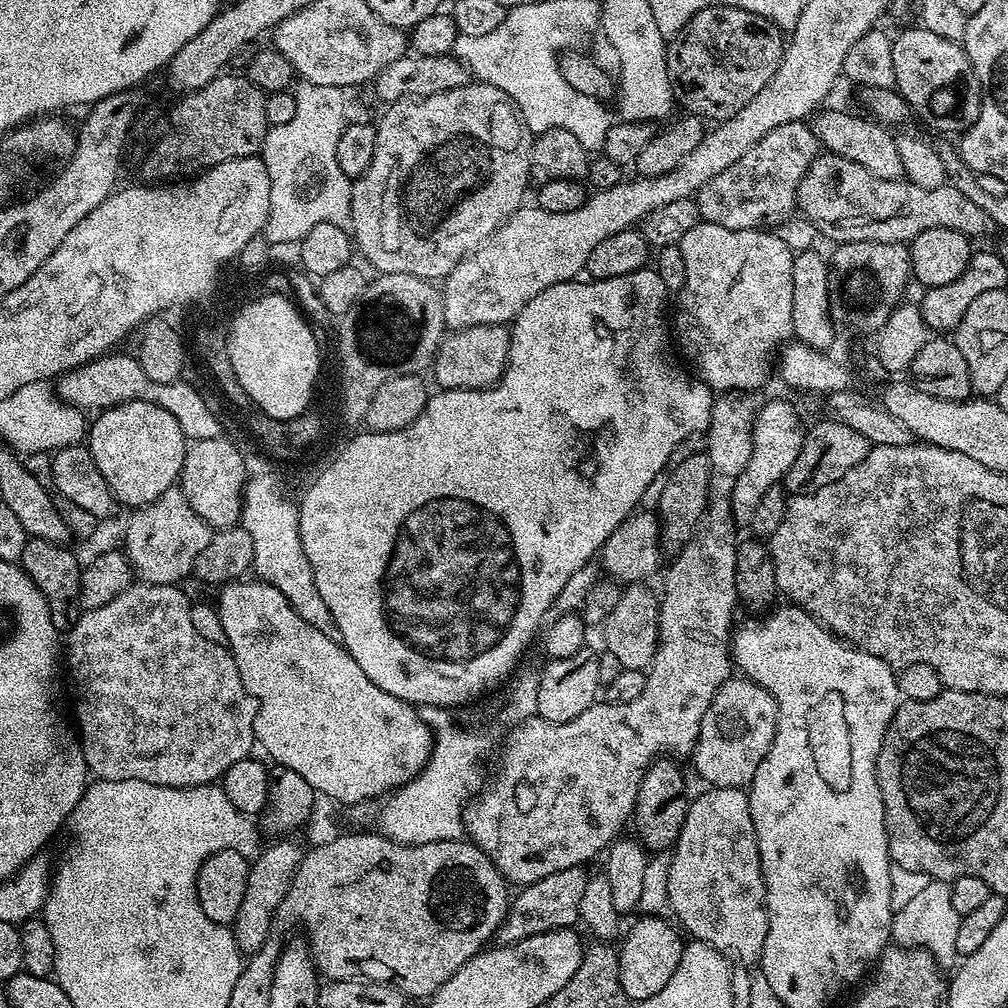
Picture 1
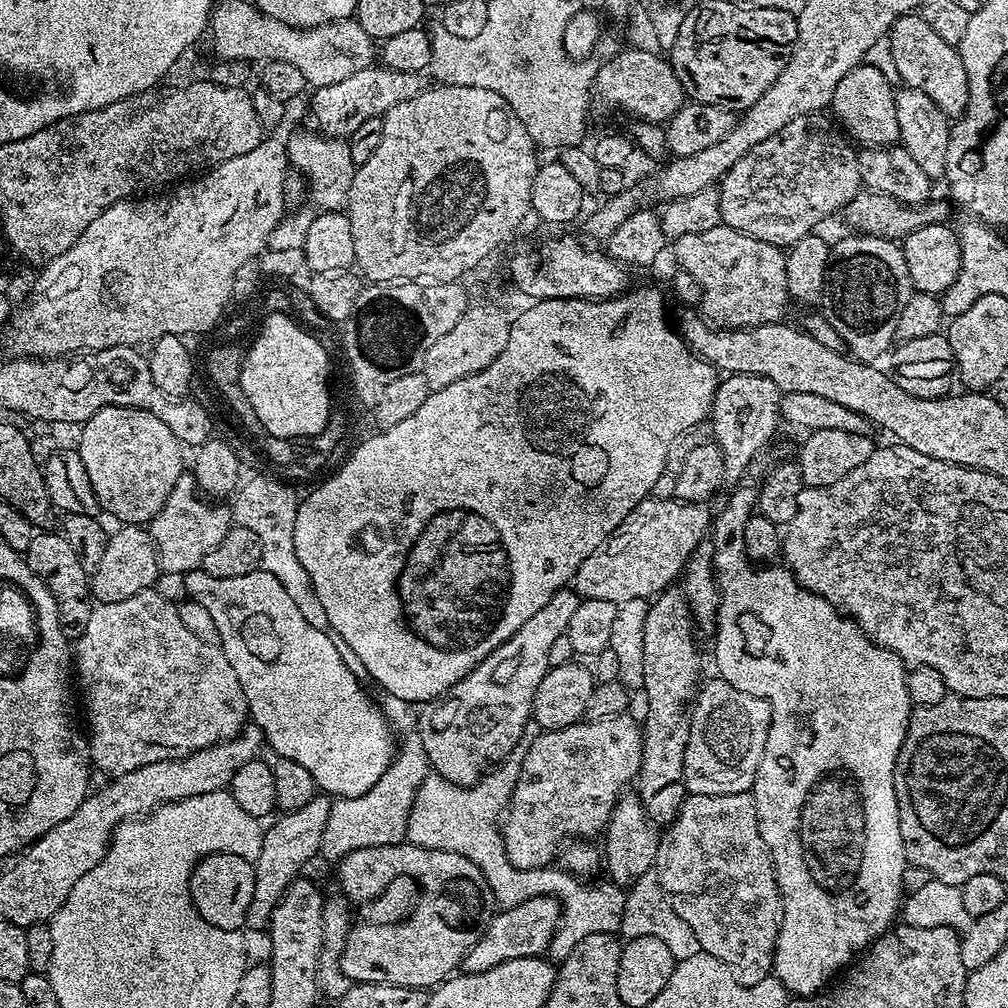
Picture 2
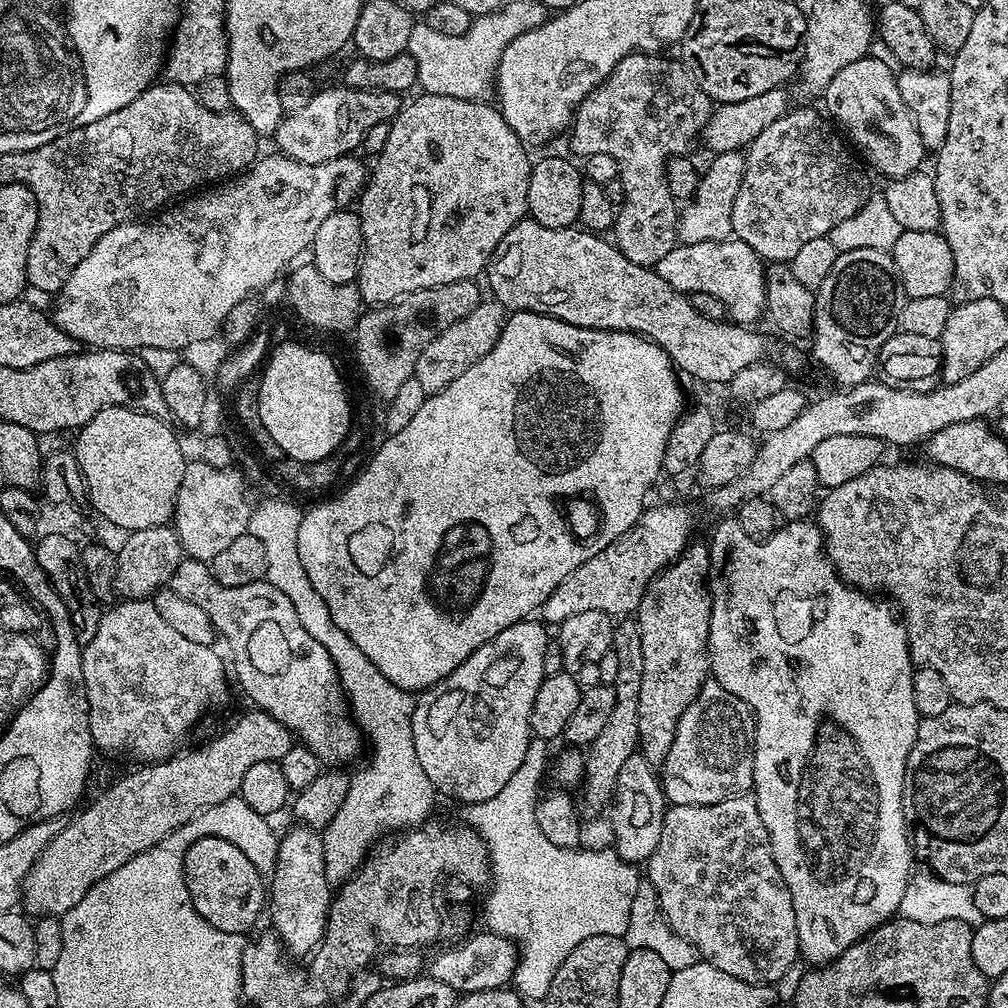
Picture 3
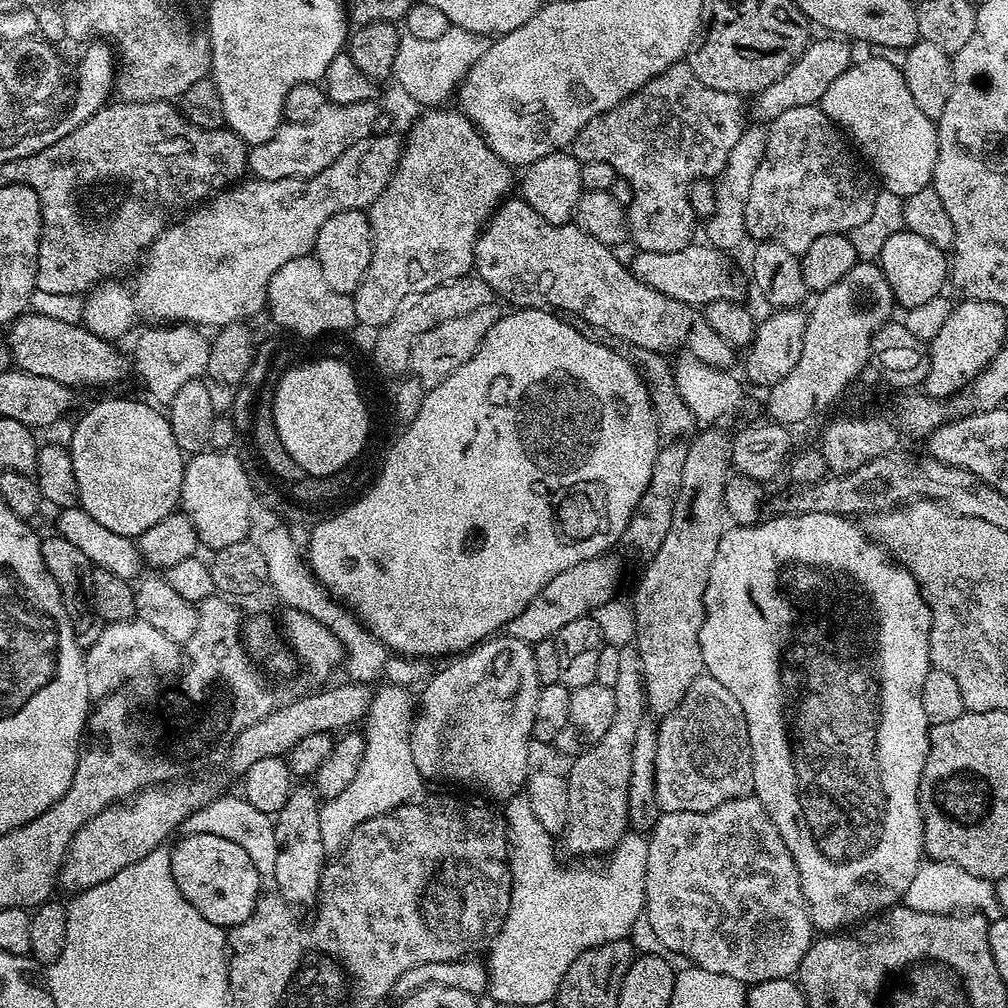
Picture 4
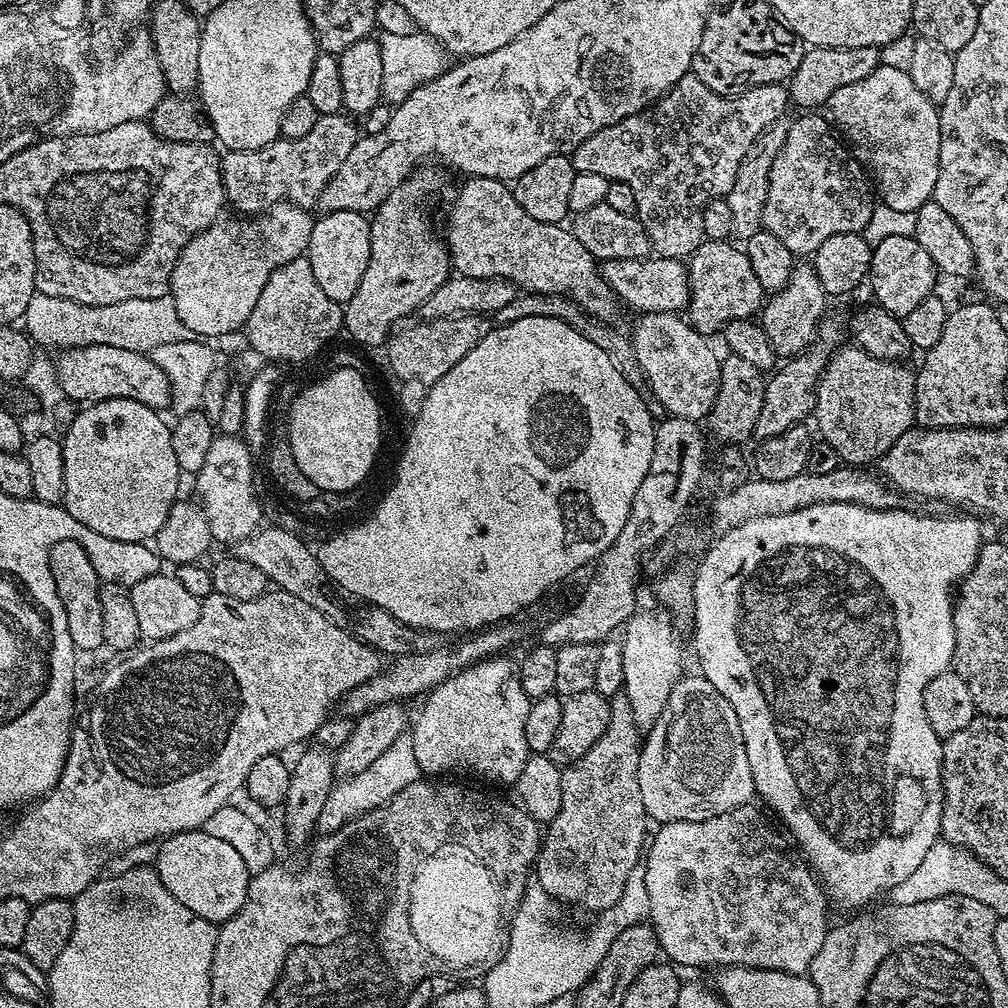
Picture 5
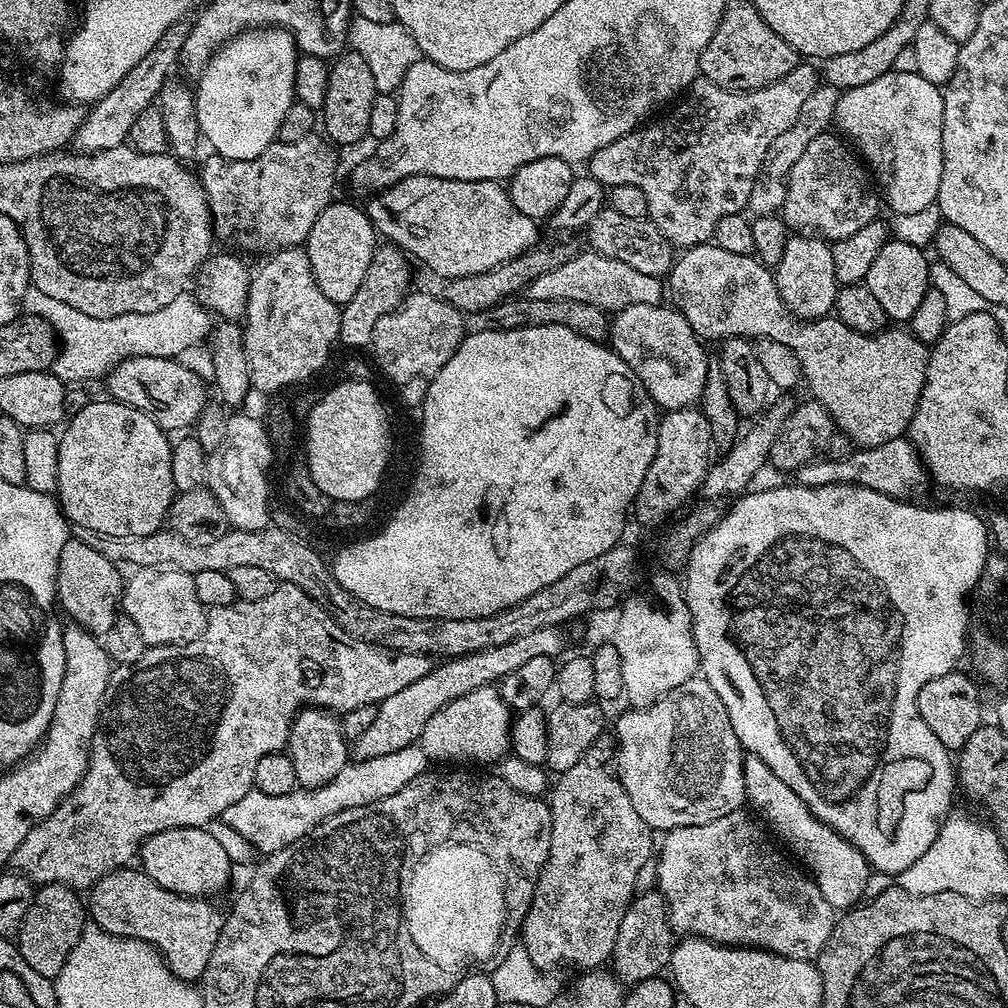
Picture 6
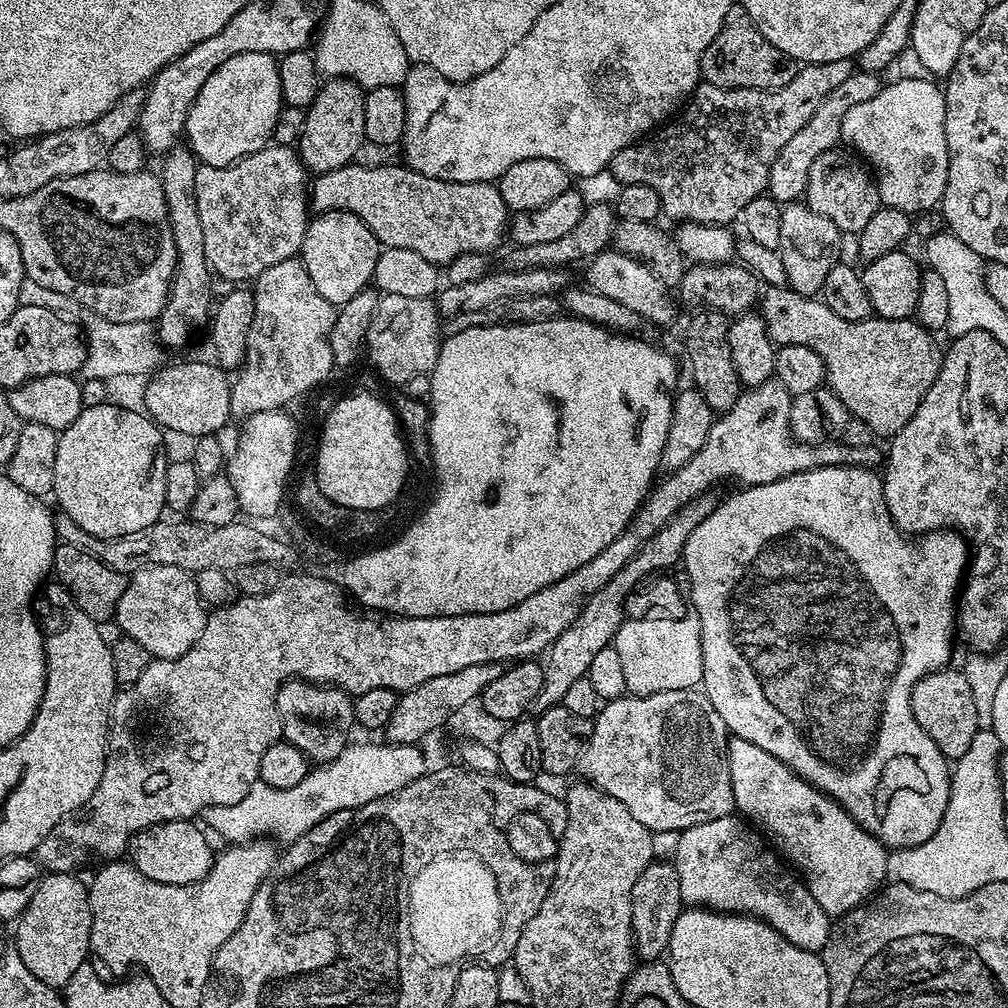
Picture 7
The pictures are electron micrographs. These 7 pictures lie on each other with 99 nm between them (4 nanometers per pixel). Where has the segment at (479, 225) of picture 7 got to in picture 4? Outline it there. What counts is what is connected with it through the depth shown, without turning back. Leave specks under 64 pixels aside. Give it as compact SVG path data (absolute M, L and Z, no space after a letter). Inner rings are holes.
M522 198L505 199L504 203L488 217L484 231L476 239L475 275L480 276L492 288L501 301L509 300L513 309L545 308L560 314L573 312L581 325L589 324L600 332L620 340L624 344L633 344L643 350L672 354L675 348L682 348L687 355L706 363L707 366L727 369L734 349L710 327L703 311L699 307L678 302L658 290L651 288L632 273L631 267L615 256L609 245L590 238L590 234L577 228L575 223L547 224Z

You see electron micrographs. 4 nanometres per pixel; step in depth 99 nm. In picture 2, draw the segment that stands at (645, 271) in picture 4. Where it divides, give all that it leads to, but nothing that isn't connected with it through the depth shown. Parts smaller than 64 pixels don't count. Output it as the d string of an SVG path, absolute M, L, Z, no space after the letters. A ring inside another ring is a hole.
M717 226L714 230L702 230L702 234L685 234L674 242L676 260L683 271L691 274L702 293L698 308L705 320L725 330L757 328L763 324L775 324L781 319L784 307L790 304L786 286L785 253L770 242L750 238L733 228Z

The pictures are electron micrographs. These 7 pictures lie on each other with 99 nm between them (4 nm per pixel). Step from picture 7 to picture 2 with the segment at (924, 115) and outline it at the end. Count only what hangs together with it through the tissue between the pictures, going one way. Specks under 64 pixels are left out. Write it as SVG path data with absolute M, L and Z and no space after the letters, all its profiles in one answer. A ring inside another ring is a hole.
M863 63L857 68L852 68L850 74L846 74L842 78L842 82L838 82L838 86L834 90L830 112L838 124L838 119L840 119L839 127L857 145L882 148L895 145L900 139L894 86L890 82L886 82L886 78L882 78L882 74L869 64Z

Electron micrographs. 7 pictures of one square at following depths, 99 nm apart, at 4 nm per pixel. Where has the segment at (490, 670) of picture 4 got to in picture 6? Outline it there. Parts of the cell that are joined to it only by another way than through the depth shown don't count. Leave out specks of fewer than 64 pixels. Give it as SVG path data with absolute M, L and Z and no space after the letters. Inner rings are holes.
M493 685L479 687L470 694L450 702L442 710L434 714L418 741L419 747L427 754L429 761L436 762L493 762L497 763L509 753L511 747L512 712L503 699L499 689Z

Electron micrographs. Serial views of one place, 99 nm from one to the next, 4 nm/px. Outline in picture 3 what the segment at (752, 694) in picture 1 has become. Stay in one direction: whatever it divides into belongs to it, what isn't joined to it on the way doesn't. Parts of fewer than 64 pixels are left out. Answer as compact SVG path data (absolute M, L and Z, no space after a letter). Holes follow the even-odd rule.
M710 678L700 688L694 702L682 714L676 727L674 742L662 765L662 783L664 799L669 805L694 806L695 804L713 804L725 800L727 796L739 796L747 793L752 786L754 774L754 754L756 753L756 716L752 707L742 698L734 698L715 678Z

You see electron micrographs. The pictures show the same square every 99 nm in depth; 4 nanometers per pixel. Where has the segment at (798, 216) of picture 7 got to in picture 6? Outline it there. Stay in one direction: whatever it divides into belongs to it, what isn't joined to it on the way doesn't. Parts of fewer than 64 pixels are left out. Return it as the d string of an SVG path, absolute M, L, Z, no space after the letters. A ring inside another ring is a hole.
M815 234L789 235L782 260L774 267L778 294L786 310L799 320L822 319L834 309L838 285L832 244Z

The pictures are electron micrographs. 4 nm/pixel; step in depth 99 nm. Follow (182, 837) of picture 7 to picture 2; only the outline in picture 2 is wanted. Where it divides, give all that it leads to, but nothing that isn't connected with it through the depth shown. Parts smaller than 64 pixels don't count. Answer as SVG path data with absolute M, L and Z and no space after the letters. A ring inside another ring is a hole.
M210 852L195 861L188 889L198 914L215 928L231 932L243 929L246 910L250 910L250 898L254 896L255 873L253 861L229 852Z

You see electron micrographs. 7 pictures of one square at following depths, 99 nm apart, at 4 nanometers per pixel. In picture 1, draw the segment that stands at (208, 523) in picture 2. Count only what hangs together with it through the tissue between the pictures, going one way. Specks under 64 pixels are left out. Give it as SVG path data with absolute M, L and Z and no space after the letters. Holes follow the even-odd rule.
M173 486L153 504L137 508L124 528L122 551L132 571L145 584L179 585L192 572L194 562L212 540L213 529L194 514L179 487Z

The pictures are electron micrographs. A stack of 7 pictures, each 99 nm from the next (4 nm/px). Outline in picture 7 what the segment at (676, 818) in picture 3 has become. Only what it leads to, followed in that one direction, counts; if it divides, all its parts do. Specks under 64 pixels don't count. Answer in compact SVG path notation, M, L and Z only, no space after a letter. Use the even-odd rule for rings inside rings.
M733 814L685 828L675 840L674 863L678 874L680 899L685 905L710 908L713 912L725 914L755 916L758 920L766 921L774 930L778 930L778 934L782 934L786 942L802 950L819 953L824 949L830 931L830 917L826 910L822 910L822 906L814 902L814 894L810 894L803 879L769 847L765 837L753 825Z

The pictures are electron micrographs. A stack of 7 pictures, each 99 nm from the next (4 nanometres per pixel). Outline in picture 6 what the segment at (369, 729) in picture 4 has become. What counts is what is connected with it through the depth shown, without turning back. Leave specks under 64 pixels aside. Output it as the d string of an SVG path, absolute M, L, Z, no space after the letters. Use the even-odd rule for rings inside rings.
M411 744L406 746L406 750L394 750L394 754L356 760L354 766L338 770L338 775L321 788L297 790L277 796L255 790L247 792L238 798L238 802L234 802L234 806L226 806L222 819L224 823L234 826L234 830L238 830L238 834L242 834L242 838L246 838L246 842L250 842L257 853L271 854L302 839L314 830L314 826L342 810L370 806L370 802L398 794L406 782L414 782L414 778L425 772L429 764L429 758L422 748Z

